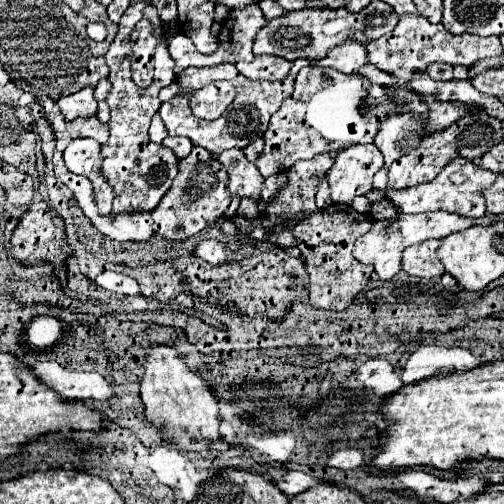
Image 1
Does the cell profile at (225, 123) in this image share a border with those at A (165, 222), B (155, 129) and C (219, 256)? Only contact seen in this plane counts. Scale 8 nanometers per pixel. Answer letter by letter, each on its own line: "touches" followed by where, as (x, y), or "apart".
A: touches (205, 149)
B: touches (163, 123)
C: apart

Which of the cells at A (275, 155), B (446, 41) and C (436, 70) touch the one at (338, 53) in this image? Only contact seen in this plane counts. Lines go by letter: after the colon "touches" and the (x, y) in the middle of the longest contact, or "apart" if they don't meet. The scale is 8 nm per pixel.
A: touches (348, 73)
B: touches (367, 53)
C: apart

